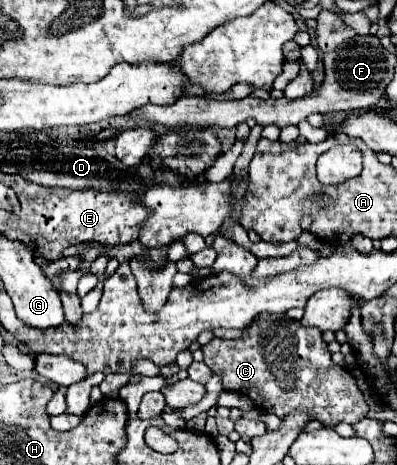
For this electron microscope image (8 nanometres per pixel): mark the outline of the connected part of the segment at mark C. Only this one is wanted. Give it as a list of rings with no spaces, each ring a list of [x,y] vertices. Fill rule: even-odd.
[[[255,320],[253,326],[245,330],[245,336],[241,340],[211,340],[203,348],[205,364],[217,372],[223,372],[223,388],[241,392],[249,396],[255,406],[263,412],[275,414],[281,420],[289,416],[293,410],[305,410],[309,414],[309,420],[321,422],[325,428],[335,428],[339,422],[355,424],[361,418],[367,416],[369,406],[365,404],[365,398],[361,390],[355,384],[355,378],[349,370],[333,364],[331,352],[327,350],[327,344],[323,340],[321,330],[301,326],[299,320]]]

